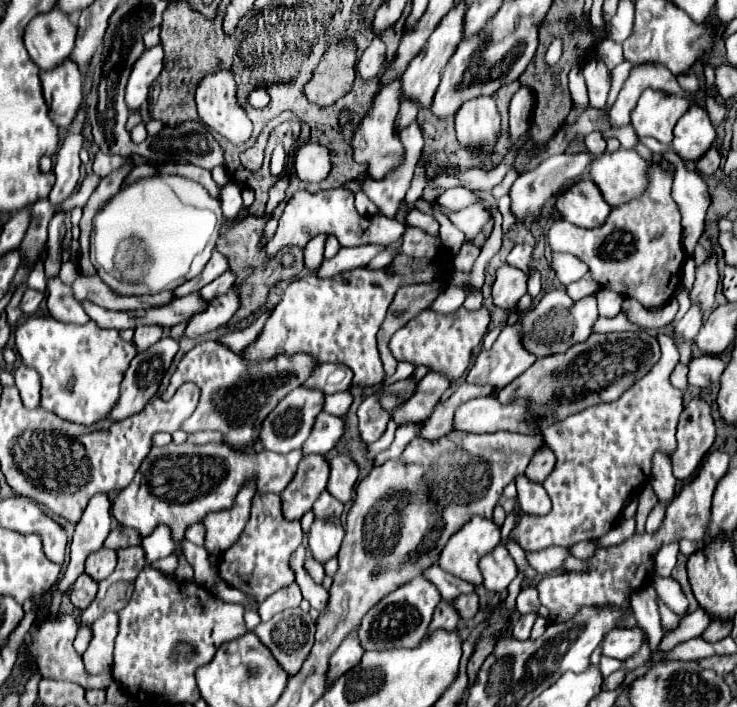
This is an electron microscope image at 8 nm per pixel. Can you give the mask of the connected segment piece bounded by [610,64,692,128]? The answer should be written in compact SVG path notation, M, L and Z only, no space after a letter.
M642 64L630 72L630 76L626 78L626 82L618 94L618 100L614 102L614 106L610 110L612 128L622 128L622 126L630 124L630 114L632 114L640 94L648 86L654 86L656 90L664 90L664 92L674 92L676 96L682 96L688 102L692 102L692 92L680 88L680 84L676 82L676 76L668 68L662 68L660 64Z

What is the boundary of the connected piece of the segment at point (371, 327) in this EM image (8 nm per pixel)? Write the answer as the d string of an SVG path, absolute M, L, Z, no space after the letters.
M446 248L438 250L434 258L420 260L398 254L392 264L380 270L362 266L336 274L332 278L318 278L316 274L296 278L294 282L290 282L282 300L270 312L266 326L262 328L258 338L250 346L246 346L240 356L246 362L262 362L272 360L280 354L308 354L318 364L334 362L348 366L354 372L352 386L378 386L382 382L384 368L376 344L376 334L396 290L404 284L432 284L438 280L438 276L446 276L446 268L442 264L450 256L452 252Z

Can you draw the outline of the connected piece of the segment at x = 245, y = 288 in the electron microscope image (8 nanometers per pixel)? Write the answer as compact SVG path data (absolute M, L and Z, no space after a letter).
M248 218L244 222L240 222L234 230L230 230L226 236L220 238L220 242L216 244L216 250L222 252L226 258L228 258L228 264L230 264L230 270L236 274L236 290L238 290L238 296L240 296L240 308L236 310L236 314L232 316L232 320L226 324L226 326L232 326L244 318L248 318L252 312L256 312L260 306L266 304L266 298L268 298L268 286L280 282L280 280L288 280L288 278L294 278L296 274L300 274L300 270L304 268L304 262L302 262L302 250L292 246L290 252L294 254L294 264L290 268L282 268L282 266L270 266L266 262L268 254L266 254L266 248L260 246L260 240L262 240L264 232L262 232L262 220L258 218Z

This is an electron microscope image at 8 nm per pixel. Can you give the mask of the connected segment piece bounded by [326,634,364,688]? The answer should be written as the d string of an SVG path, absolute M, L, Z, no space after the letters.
M350 634L340 648L334 652L334 656L330 658L330 666L328 666L328 680L326 680L326 688L330 688L342 674L346 674L350 668L354 668L358 664L358 660L362 658L362 646L358 644L358 636Z

